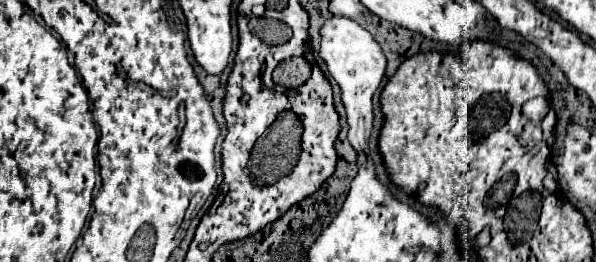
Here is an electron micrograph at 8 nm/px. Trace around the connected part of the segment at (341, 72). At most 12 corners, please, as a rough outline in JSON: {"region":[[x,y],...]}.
{"region":[[357,22],[321,28],[321,58],[341,88],[349,142],[373,130],[385,56]]}

